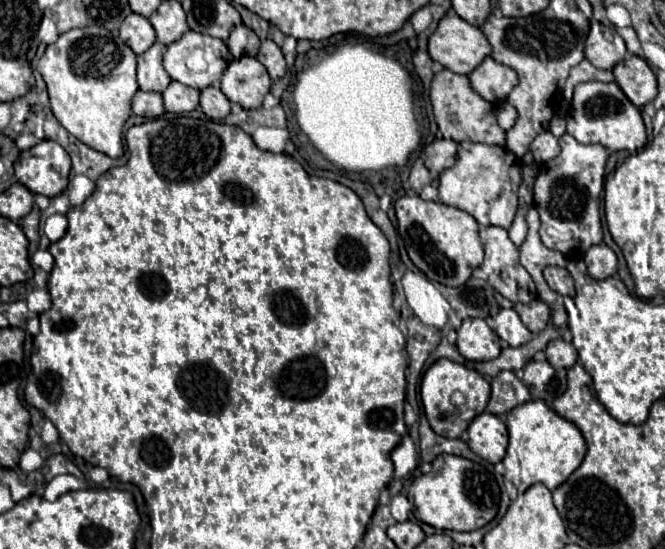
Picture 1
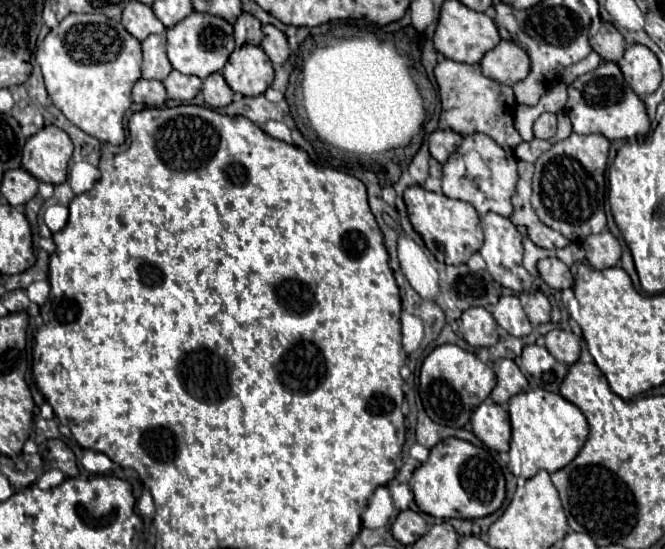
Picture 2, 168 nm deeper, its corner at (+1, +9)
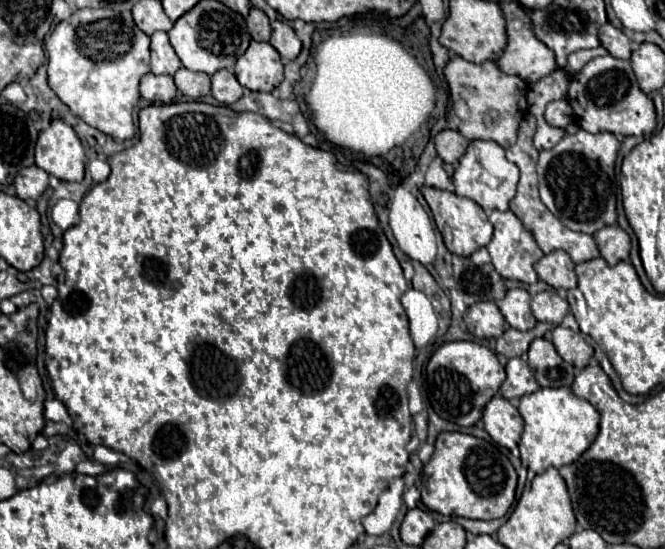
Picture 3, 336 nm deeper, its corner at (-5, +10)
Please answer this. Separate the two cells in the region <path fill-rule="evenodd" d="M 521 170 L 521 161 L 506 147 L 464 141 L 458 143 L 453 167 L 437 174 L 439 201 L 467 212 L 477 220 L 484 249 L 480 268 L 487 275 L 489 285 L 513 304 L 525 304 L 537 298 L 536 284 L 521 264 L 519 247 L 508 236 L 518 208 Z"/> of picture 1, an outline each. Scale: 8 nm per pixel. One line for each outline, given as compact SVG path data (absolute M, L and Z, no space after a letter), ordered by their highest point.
M469 141L458 143L453 167L437 174L439 201L471 214L480 227L501 226L509 229L518 208L521 170L521 161L506 147Z
M501 226L480 227L480 239L484 249L484 259L480 268L487 275L486 281L489 285L513 304L525 304L537 298L536 284L529 272L523 268L519 247L511 242L508 229Z

